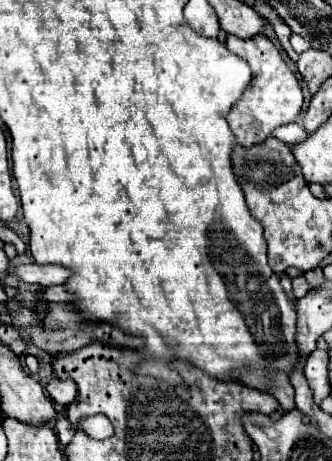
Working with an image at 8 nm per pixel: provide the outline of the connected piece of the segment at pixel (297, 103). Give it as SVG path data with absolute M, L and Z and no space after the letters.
M259 34L251 40L227 36L227 48L233 54L245 58L253 70L253 80L251 80L247 92L231 108L231 114L227 114L227 122L229 122L229 128L233 130L233 134L237 138L237 144L247 148L247 146L255 146L255 144L265 142L265 138L269 138L275 128L289 124L289 122L295 122L297 116L301 114L303 92L301 92L299 80L289 70L285 60L281 58L279 50L269 42L267 36Z

